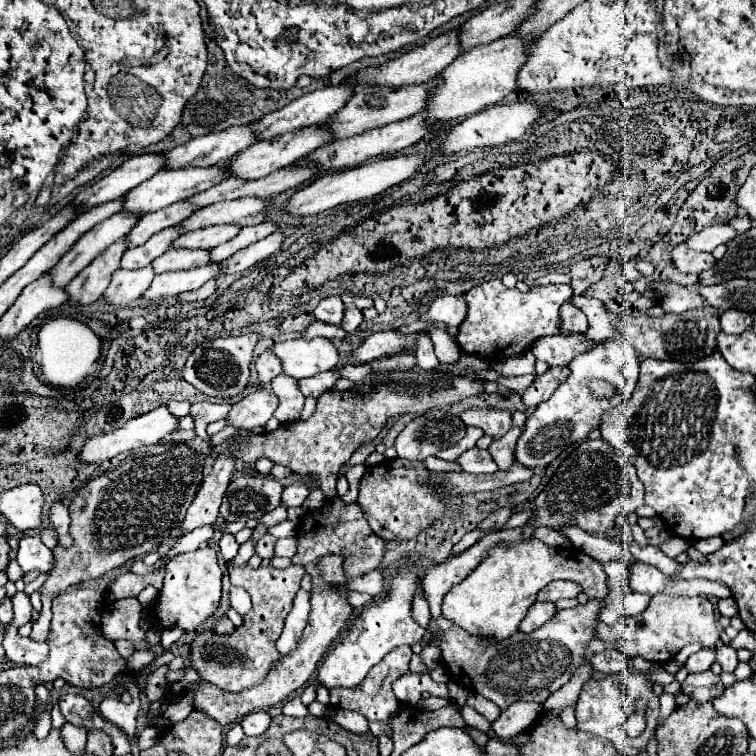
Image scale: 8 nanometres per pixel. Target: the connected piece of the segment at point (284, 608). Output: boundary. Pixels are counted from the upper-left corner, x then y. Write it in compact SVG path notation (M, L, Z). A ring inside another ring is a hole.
M292 565L288 569L274 567L228 567L232 583L248 583L248 593L252 597L252 611L244 615L244 625L238 627L230 637L216 635L214 631L204 631L192 641L190 665L200 673L200 677L216 687L238 693L266 681L270 667L282 659L276 649L276 641L282 633L286 615L294 605L294 595L300 589L300 579L304 575L302 565Z

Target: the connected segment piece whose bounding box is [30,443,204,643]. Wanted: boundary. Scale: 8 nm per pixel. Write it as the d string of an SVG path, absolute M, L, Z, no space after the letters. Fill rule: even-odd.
M180 443L162 455L122 461L114 471L86 483L70 503L70 535L74 537L74 547L64 549L56 545L52 549L56 553L56 567L42 585L42 611L32 625L30 639L40 643L46 639L52 599L66 587L98 579L124 565L128 559L150 553L154 547L158 549L162 539L170 537L172 529L178 527L182 515L186 515L186 509L194 501L196 489L202 483L202 467L204 455Z

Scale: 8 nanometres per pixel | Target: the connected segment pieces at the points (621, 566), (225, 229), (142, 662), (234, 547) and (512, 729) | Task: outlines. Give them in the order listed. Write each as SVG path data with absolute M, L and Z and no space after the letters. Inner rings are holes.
M610 561L610 563L604 563L604 571L608 575L608 585L610 585L610 593L606 595L604 603L606 607L614 607L622 591L628 587L628 563Z
M214 225L214 227L204 227L200 231L192 231L192 233L184 233L180 235L170 249L174 247L190 247L190 249L212 249L218 247L230 239L234 239L238 235L238 227L234 225Z
M134 651L130 657L128 657L128 667L134 669L134 671L140 671L144 669L148 663L154 661L154 655L150 651Z
M226 533L226 535L228 535L228 537L220 543L220 553L222 553L224 561L230 561L230 559L226 559L226 557L234 557L234 555L238 553L238 543L236 543L234 535L230 535L230 533Z
M514 703L506 711L502 711L500 717L492 723L492 731L500 741L512 743L512 739L526 731L534 723L534 719L538 719L540 713L542 705L538 703Z

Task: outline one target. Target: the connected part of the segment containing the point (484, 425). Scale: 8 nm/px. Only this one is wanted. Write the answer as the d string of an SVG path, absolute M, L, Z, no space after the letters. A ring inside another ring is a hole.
M468 409L460 417L466 425L482 429L484 435L490 435L494 441L504 437L512 427L510 411L500 409Z

